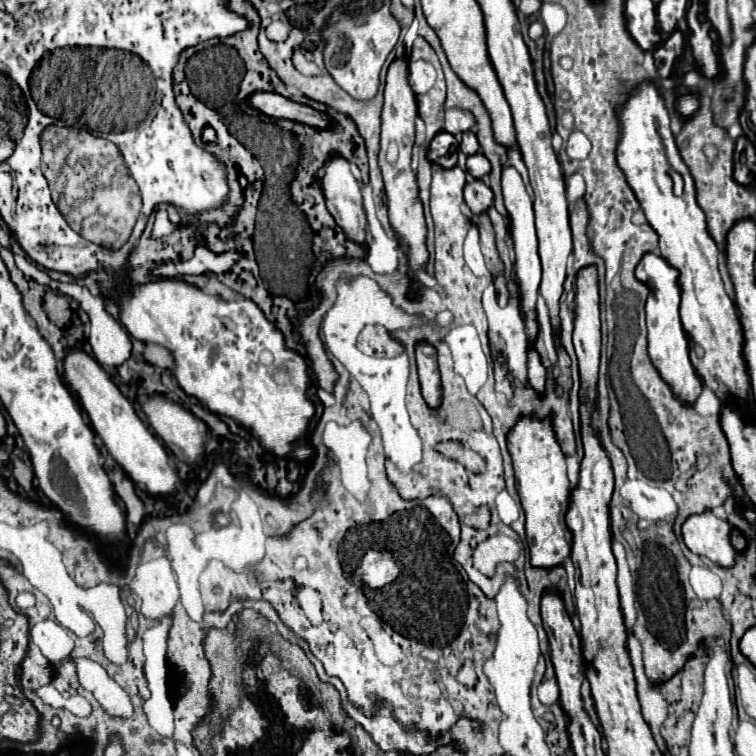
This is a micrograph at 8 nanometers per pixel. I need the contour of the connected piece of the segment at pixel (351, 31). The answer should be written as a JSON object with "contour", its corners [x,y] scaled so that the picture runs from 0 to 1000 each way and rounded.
{"contour":[[[516,5],[495,16],[484,13],[479,21],[466,26],[452,16],[444,16],[437,37],[429,42],[429,50],[429,82],[444,111],[474,132],[495,130],[503,116],[503,93],[529,50],[529,29],[519,21]]]}

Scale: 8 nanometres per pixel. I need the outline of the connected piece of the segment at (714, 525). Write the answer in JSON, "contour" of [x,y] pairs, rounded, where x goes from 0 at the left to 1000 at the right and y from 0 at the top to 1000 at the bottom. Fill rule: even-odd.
{"contour":[[[931,677],[918,680],[905,690],[902,712],[918,733],[937,738],[955,751],[966,751],[971,749],[971,738],[976,738],[976,730],[966,717],[966,701],[960,688],[952,688],[942,677]]]}

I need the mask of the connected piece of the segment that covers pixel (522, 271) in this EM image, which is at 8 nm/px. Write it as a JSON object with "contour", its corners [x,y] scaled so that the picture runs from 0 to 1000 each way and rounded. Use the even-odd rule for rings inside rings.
{"contour":[[[667,222],[664,225],[664,254],[667,254],[667,270],[672,278],[672,286],[677,291],[677,312],[680,312],[680,331],[683,331],[683,362],[688,370],[688,405],[693,413],[693,431],[698,450],[704,452],[712,429],[709,429],[709,392],[712,392],[712,376],[717,365],[714,354],[714,341],[712,341],[712,320],[709,320],[709,304],[706,304],[706,280],[704,280],[704,262],[696,254],[696,246],[690,243],[688,230],[680,222]]]}

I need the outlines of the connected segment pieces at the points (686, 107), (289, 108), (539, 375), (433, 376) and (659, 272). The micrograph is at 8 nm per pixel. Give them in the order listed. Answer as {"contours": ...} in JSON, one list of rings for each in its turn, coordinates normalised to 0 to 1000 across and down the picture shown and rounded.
{"contours":[[[[899,127],[899,130],[894,132],[894,146],[897,146],[897,151],[899,151],[902,156],[915,153],[921,143],[923,143],[923,135],[921,135],[918,127]]],[[[336,122],[336,124],[331,124],[331,130],[325,130],[325,135],[331,135],[331,143],[336,143],[357,156],[378,156],[378,159],[399,161],[399,164],[407,164],[415,169],[437,167],[437,156],[431,151],[418,148],[410,140],[392,138],[365,122]]],[[[698,463],[698,505],[706,511],[712,519],[720,516],[720,503],[722,503],[722,489],[714,481],[714,474],[706,463]]],[[[569,455],[550,458],[550,479],[553,479],[553,497],[558,511],[558,524],[566,537],[582,537],[585,516],[582,516],[582,495],[577,481],[577,463]]],[[[854,336],[841,354],[841,368],[860,376],[862,386],[854,397],[854,429],[857,429],[857,468],[870,487],[873,497],[889,511],[892,521],[915,534],[929,519],[929,503],[918,492],[910,474],[910,447],[899,429],[897,402],[899,402],[899,381],[897,381],[897,360],[868,336]]]]}

